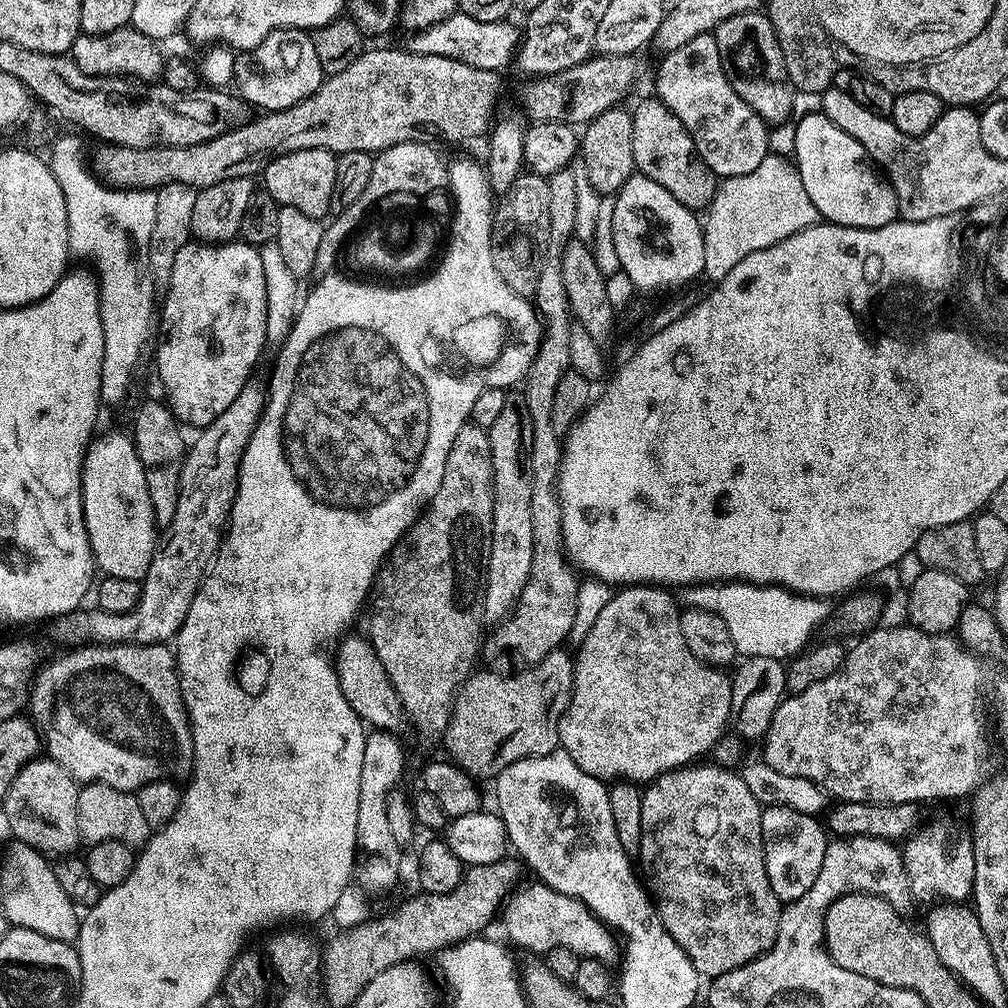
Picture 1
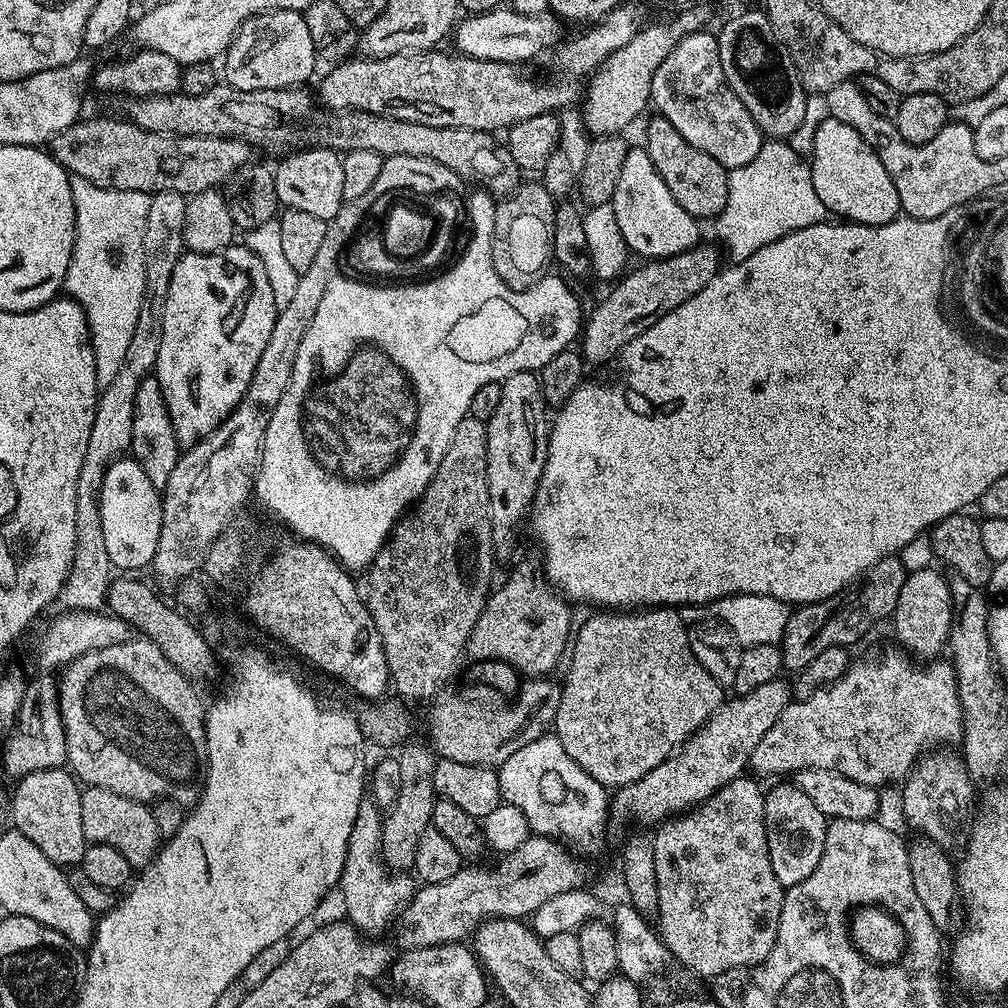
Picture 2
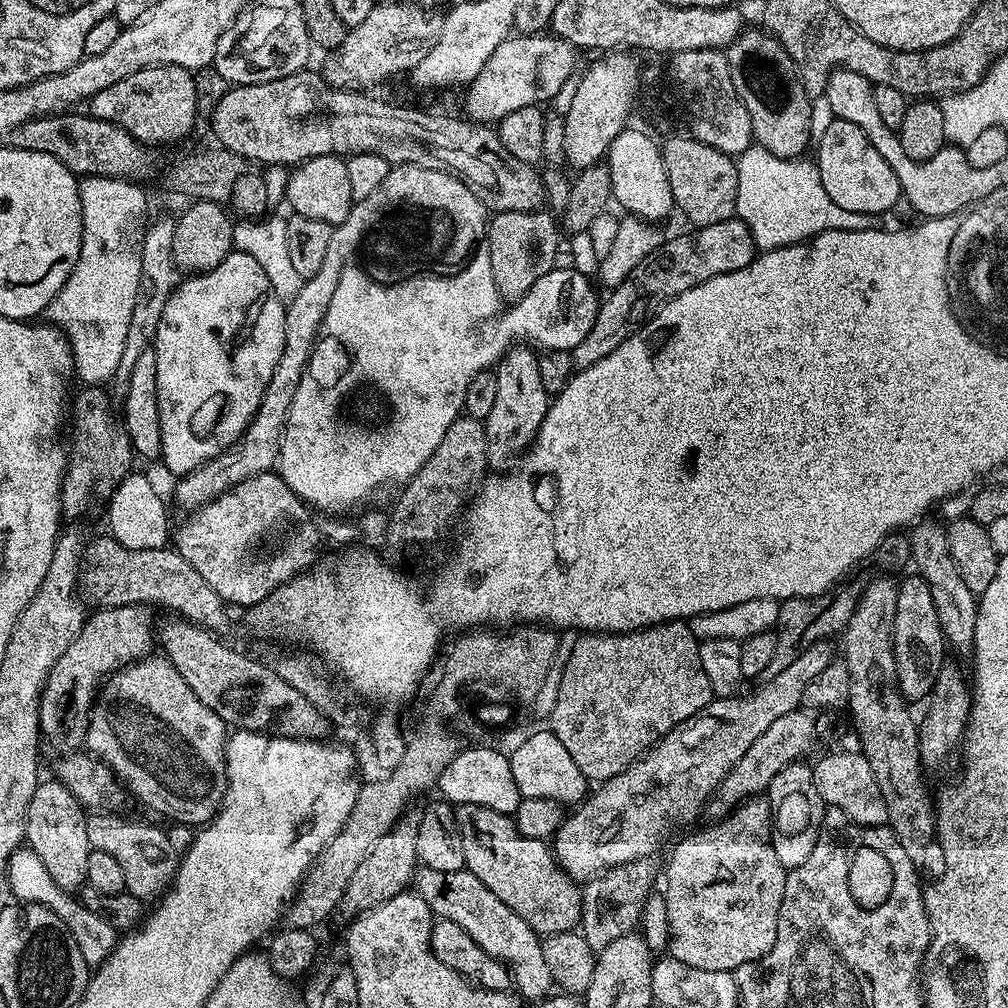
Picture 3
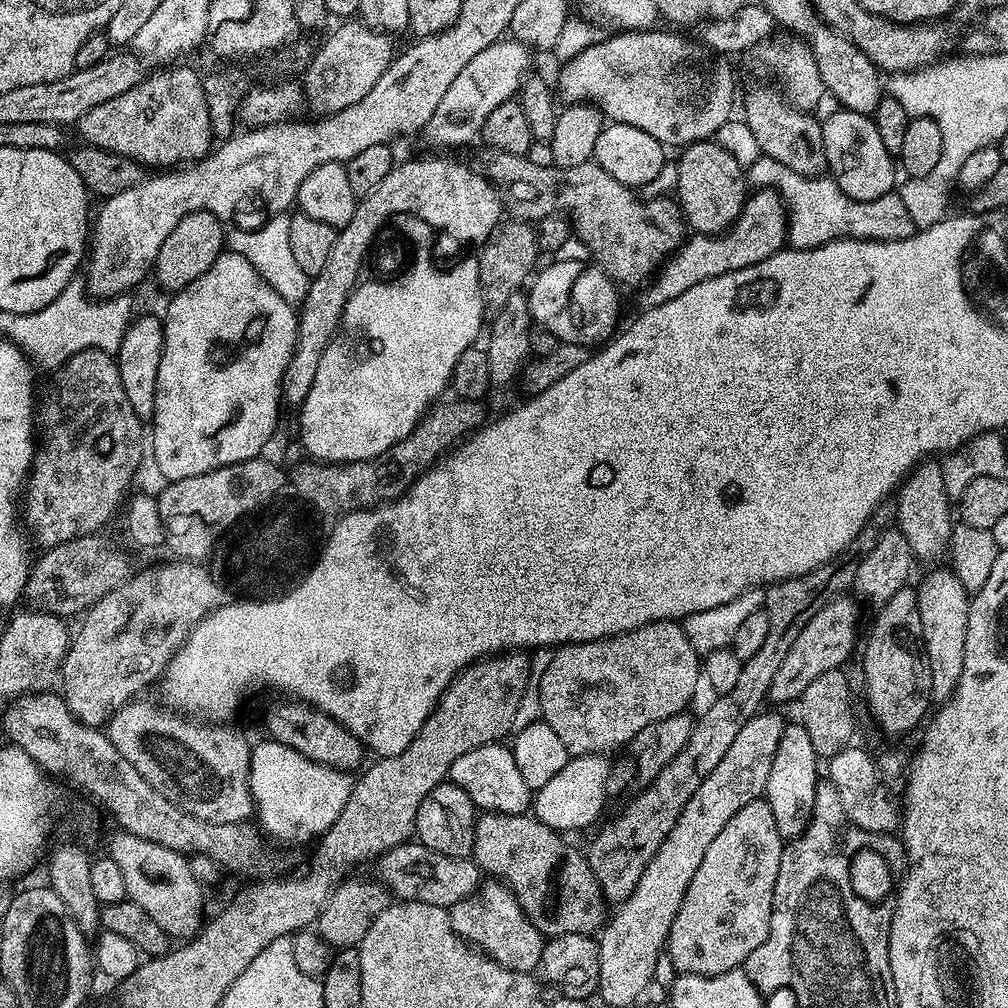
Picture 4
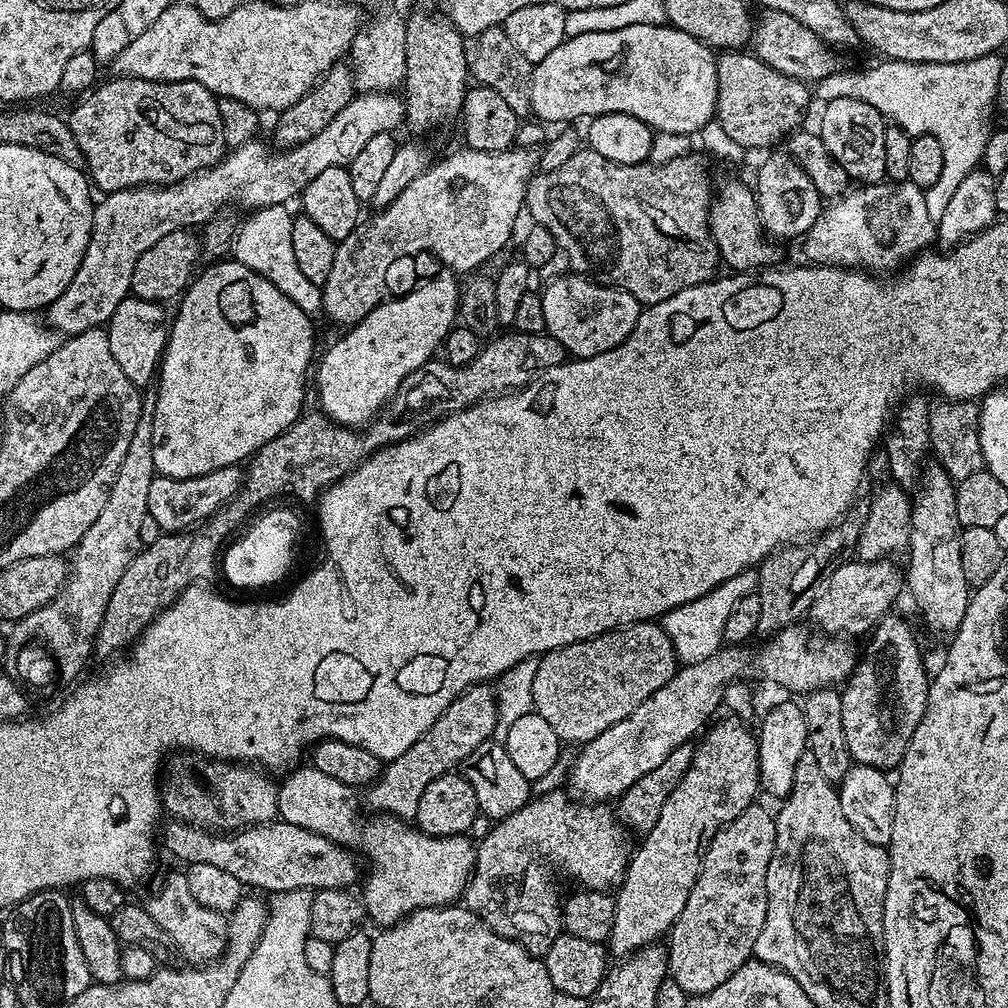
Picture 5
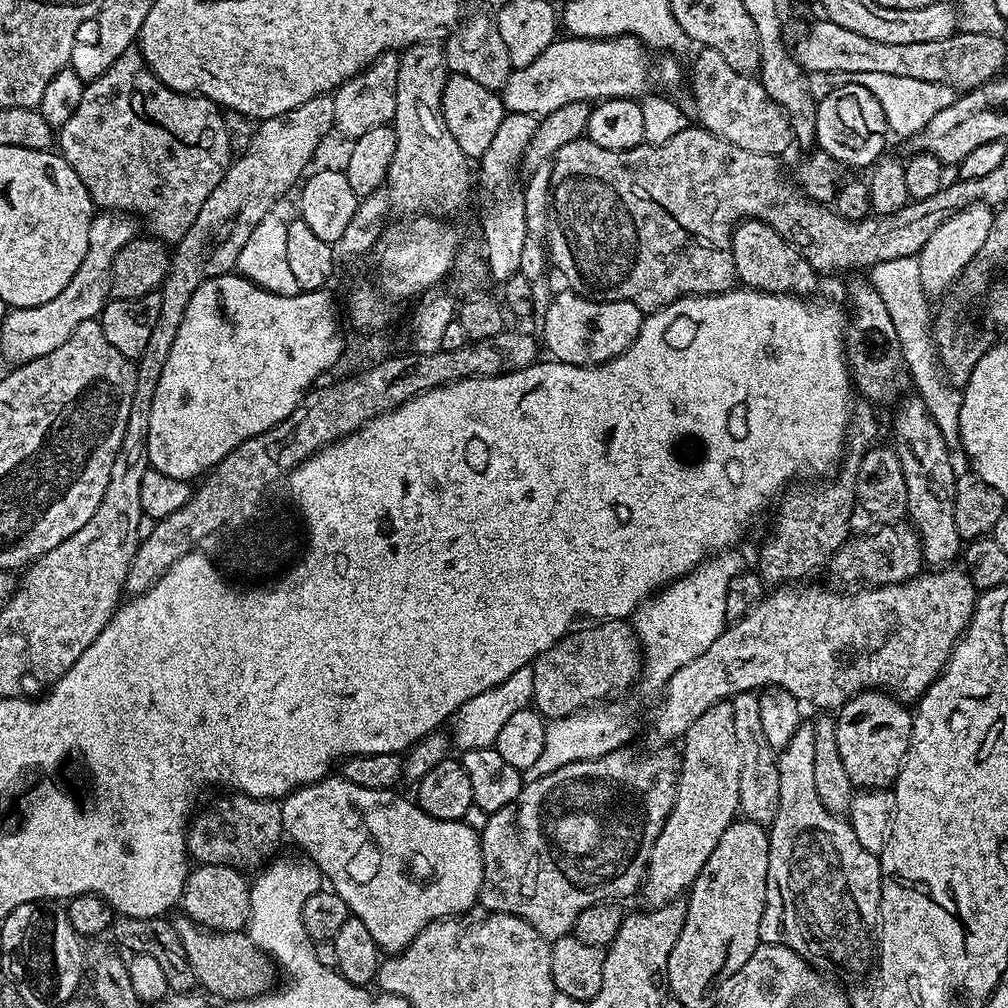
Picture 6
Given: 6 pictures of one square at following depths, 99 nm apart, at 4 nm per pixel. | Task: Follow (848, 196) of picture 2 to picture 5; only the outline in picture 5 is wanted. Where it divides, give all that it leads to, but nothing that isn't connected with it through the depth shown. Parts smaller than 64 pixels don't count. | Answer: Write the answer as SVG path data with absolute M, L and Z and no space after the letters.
M831 98L820 116L818 135L826 150L846 170L846 174L861 185L879 184L885 179L886 150L884 129L886 121L874 106L858 98Z

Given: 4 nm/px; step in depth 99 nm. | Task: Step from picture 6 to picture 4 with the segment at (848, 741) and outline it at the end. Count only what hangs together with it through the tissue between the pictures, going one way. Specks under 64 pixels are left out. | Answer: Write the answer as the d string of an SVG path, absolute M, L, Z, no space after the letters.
M905 586L898 590L894 598L879 605L877 612L880 613L864 646L864 696L868 699L868 712L876 719L877 726L888 736L900 736L911 728L921 727L922 721L929 715L928 704L932 700L916 588Z

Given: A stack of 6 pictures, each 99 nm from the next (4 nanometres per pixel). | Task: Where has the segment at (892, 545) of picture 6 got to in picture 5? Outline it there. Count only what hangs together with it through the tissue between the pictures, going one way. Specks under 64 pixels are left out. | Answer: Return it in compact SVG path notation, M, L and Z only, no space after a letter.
M852 558L849 564L843 563L837 563L827 573L823 581L824 589L822 584L810 604L813 622L832 638L852 638L848 636L871 633L893 611L892 603L899 598L900 592L902 596L902 589L906 584L901 569L899 572L892 562L865 562Z

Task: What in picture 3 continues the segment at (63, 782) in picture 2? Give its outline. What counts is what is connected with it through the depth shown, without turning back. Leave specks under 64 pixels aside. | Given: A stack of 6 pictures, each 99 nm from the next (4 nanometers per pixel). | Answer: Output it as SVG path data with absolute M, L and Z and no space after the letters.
M49 778L45 784L44 781L37 783L26 814L24 838L27 847L32 848L42 866L46 866L46 874L50 874L50 878L54 878L56 885L64 892L79 893L88 883L86 861L90 858L92 847L86 835L87 825L84 805L77 802L64 784L55 778Z

